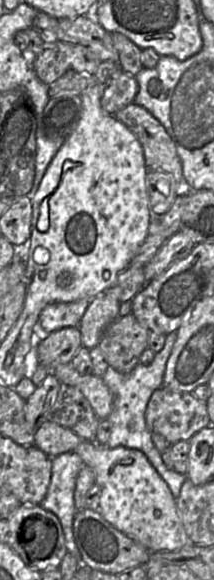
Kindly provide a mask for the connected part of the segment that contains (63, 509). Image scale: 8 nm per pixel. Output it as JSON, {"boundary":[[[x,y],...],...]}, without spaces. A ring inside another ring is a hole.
{"boundary":[[[72,451],[53,457],[51,462],[50,484],[40,505],[58,517],[68,552],[80,560],[72,525],[77,511],[74,504],[76,478],[85,463],[77,453]]]}

